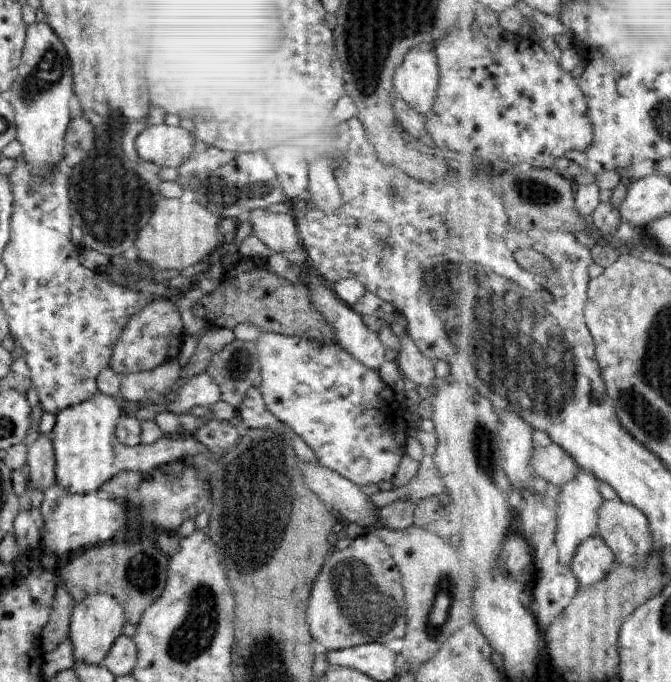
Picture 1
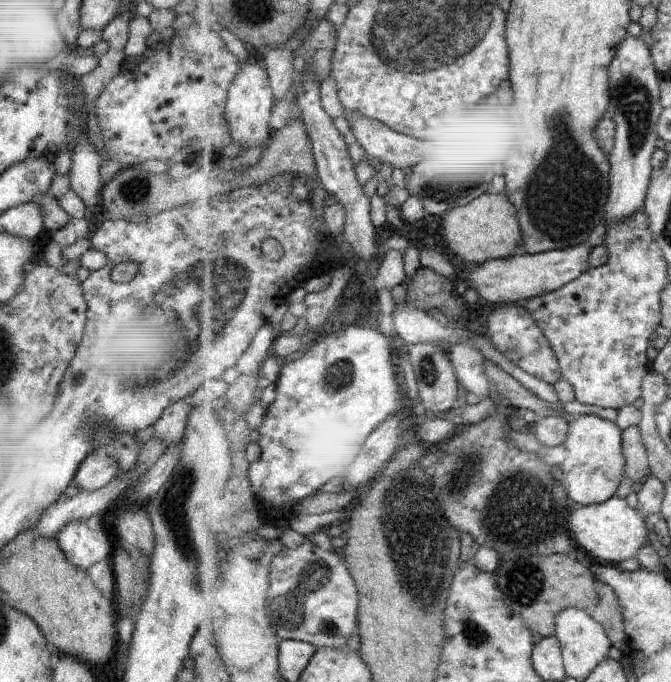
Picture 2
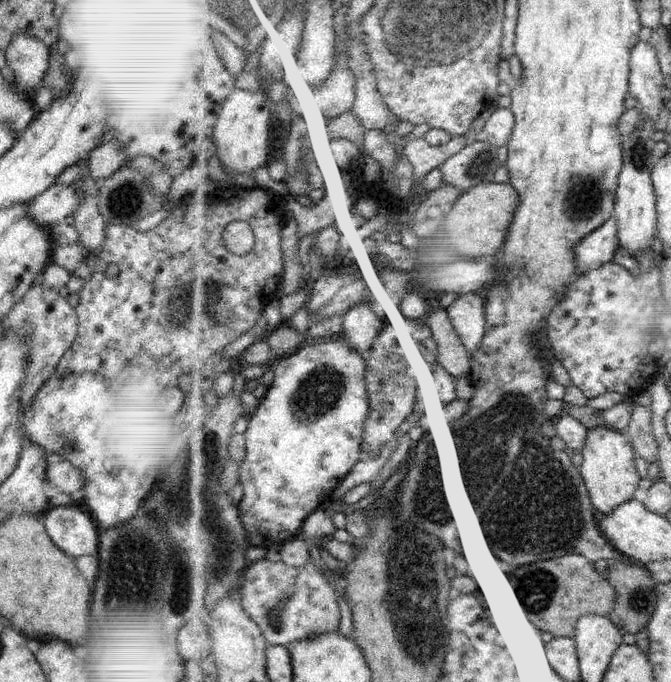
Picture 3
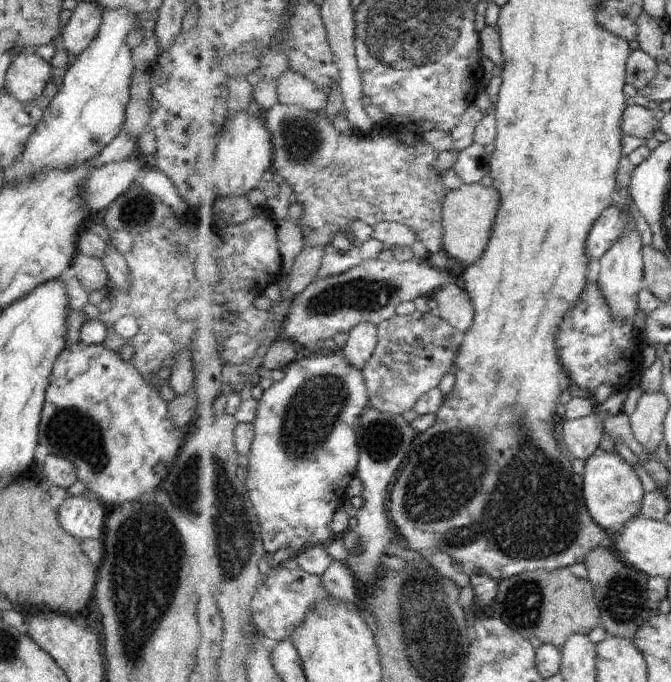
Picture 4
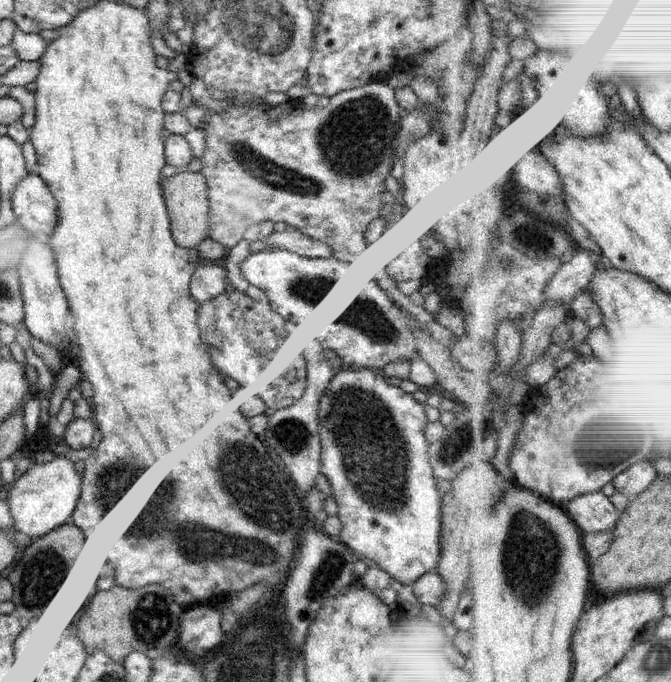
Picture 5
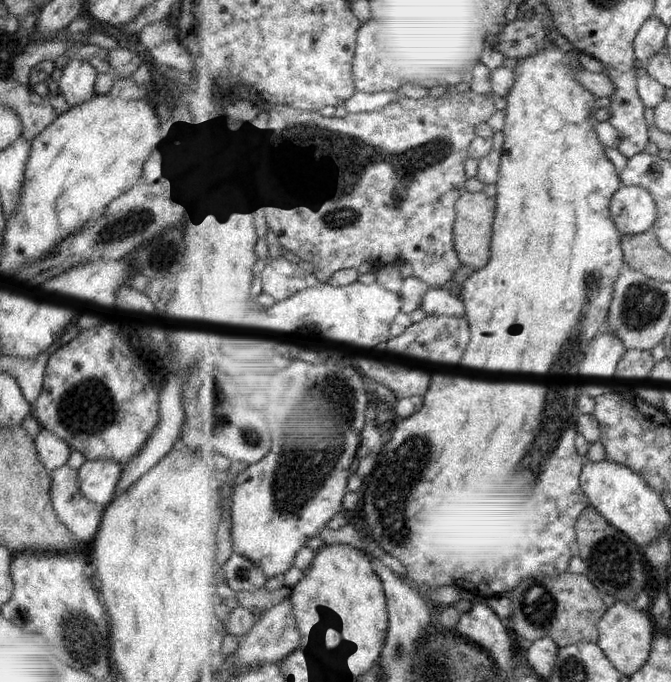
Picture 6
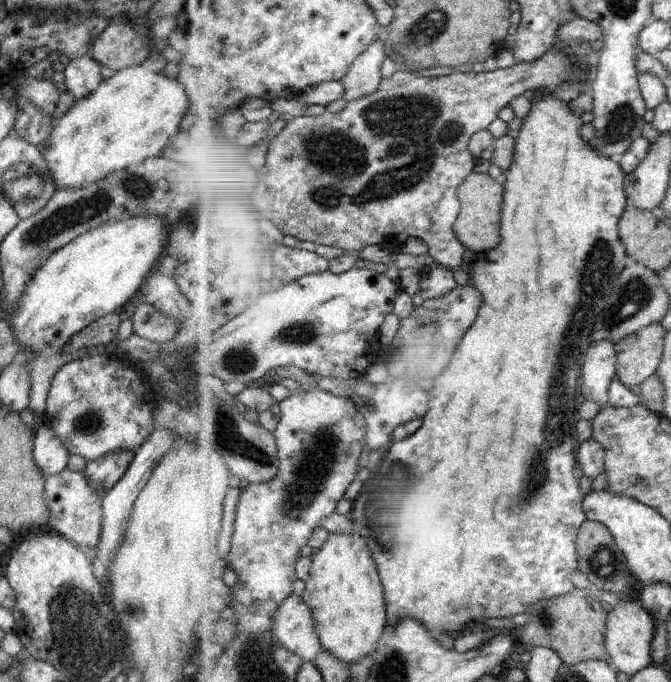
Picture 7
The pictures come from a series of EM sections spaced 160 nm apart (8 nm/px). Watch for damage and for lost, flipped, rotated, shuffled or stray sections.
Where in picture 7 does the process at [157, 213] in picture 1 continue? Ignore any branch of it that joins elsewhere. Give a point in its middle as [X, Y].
[478, 226]

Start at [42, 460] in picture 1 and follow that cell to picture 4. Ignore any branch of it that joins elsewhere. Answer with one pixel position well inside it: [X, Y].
[648, 423]

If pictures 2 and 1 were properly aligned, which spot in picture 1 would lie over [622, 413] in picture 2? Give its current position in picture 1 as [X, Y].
[48, 413]

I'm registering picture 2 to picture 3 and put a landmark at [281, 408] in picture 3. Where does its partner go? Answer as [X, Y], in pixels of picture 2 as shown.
[289, 405]

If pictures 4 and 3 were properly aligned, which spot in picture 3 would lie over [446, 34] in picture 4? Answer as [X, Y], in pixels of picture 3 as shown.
[464, 27]

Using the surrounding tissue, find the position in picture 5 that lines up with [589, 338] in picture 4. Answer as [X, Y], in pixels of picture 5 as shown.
[71, 329]

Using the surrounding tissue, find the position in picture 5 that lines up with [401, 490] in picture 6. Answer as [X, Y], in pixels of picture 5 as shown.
[279, 512]

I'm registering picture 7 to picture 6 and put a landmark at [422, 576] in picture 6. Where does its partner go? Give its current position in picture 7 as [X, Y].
[420, 589]

